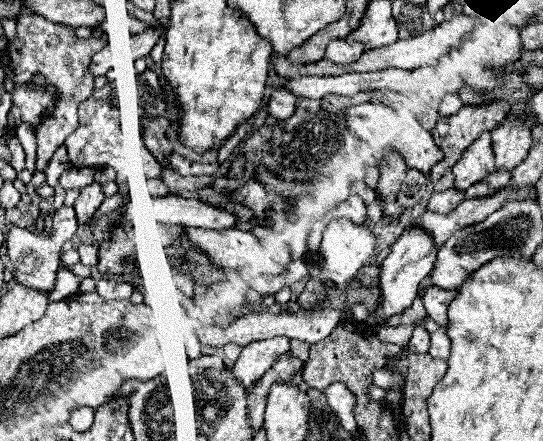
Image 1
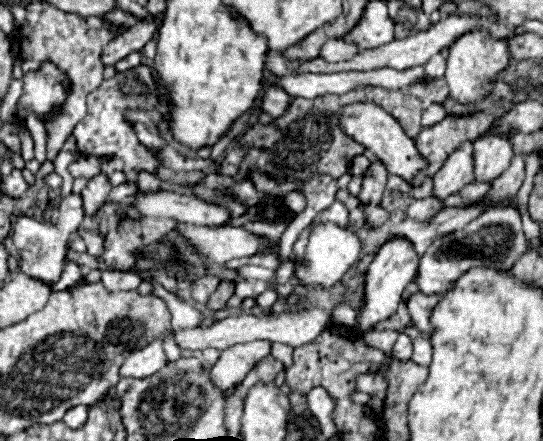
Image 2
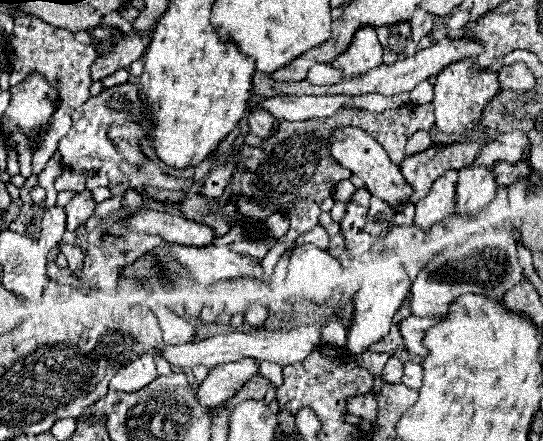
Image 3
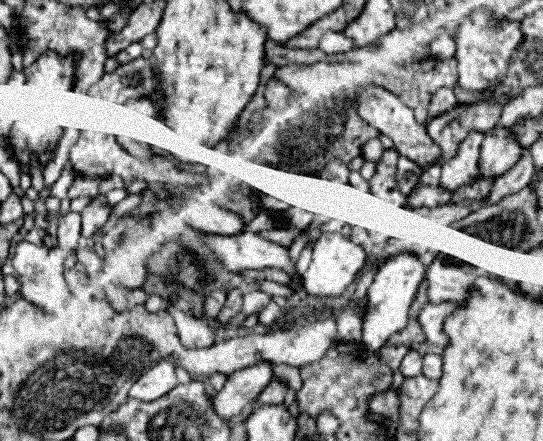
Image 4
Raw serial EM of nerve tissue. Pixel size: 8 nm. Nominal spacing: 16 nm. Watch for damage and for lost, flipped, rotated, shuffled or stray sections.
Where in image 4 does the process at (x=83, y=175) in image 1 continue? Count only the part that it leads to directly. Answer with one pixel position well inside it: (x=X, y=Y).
(x=85, y=187)

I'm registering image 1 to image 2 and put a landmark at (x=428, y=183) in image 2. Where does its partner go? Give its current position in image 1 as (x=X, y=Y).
(x=447, y=176)

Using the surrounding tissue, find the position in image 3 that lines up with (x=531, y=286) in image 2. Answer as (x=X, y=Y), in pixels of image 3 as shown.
(x=523, y=313)

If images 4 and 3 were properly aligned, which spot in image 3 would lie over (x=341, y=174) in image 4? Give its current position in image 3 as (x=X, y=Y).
(x=311, y=216)

